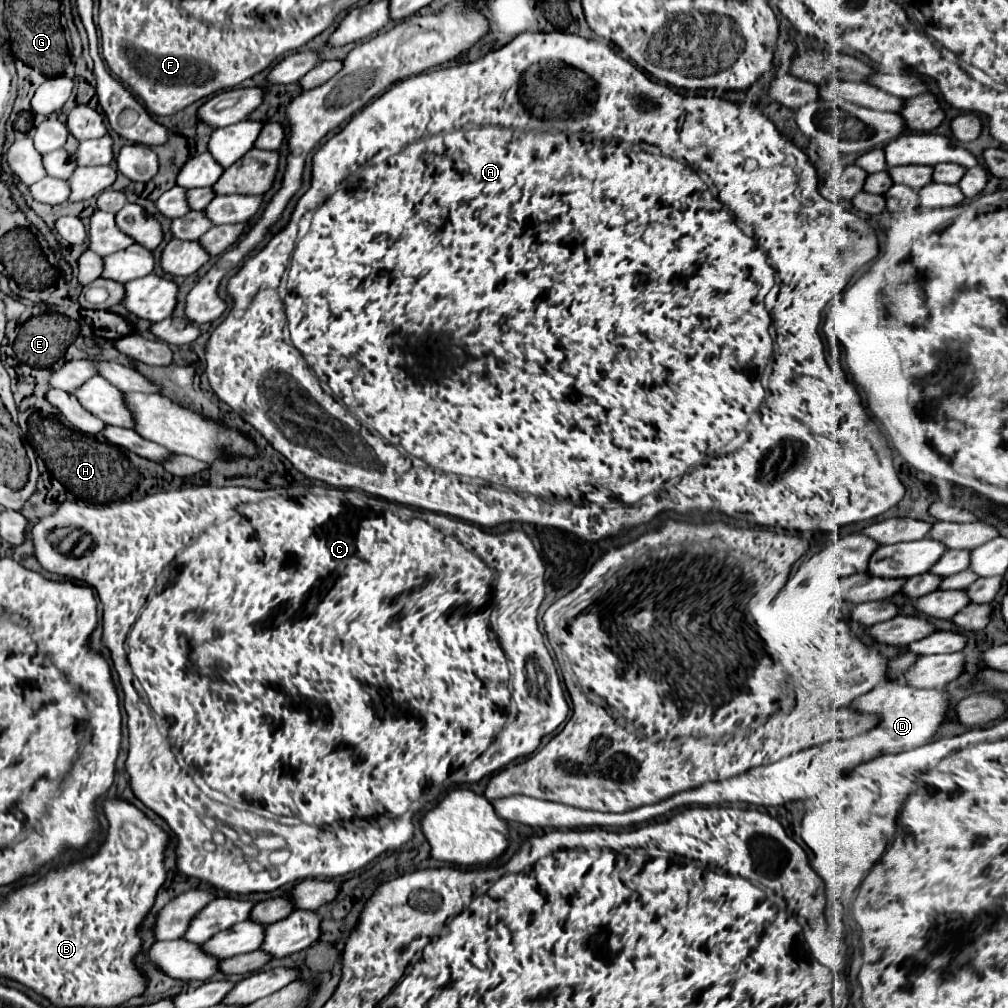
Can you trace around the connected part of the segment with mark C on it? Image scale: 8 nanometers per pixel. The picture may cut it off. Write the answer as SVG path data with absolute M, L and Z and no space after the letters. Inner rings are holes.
M202 485L180 491L162 491L146 495L140 501L122 501L102 507L64 503L54 515L44 517L30 529L30 541L34 543L40 565L48 573L96 589L104 605L102 645L110 649L110 659L126 695L124 707L130 735L126 769L130 773L130 787L134 795L158 813L176 833L178 869L188 877L196 877L228 893L268 893L304 879L340 877L364 869L382 853L404 849L414 837L412 818L427 803L442 797L452 785L478 783L518 759L528 759L540 747L542 739L552 735L568 715L568 703L554 671L554 661L544 647L537 625L538 610L544 599L546 567L524 531L510 529L492 533L454 517L402 507L400 503L390 503L352 489L292 485L254 491L248 487ZM62 527L76 527L92 535L94 547L84 551L82 557L64 555L50 541L50 533ZM492 599L495 599L498 611L494 629L490 613L482 611L482 607L488 609L492 605ZM134 677L142 683L150 707L146 707L136 691L132 683ZM536 683L538 695L526 695ZM150 709L168 721L166 735L164 729L158 729L156 715L150 715ZM220 845L232 857L216 853ZM272 851L286 851L286 859L276 865L268 863L268 853ZM247 852L256 852L253 867L260 867L260 873L252 873L248 867L232 863L232 858L243 863Z

